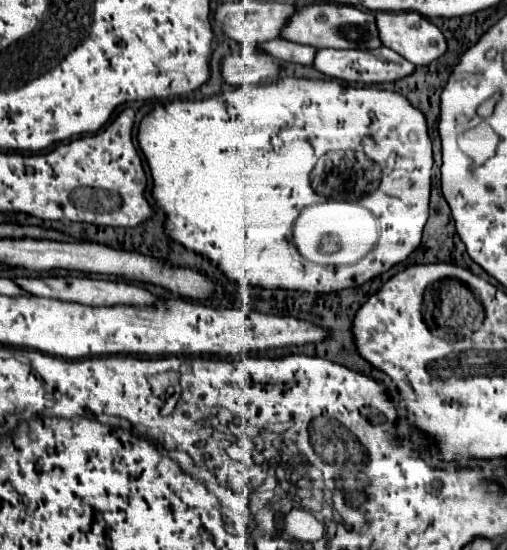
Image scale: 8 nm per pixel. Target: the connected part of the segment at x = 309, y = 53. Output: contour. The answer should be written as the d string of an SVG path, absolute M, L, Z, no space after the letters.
M276 38L272 42L264 42L264 44L260 44L260 48L266 50L268 54L272 54L274 58L282 60L282 62L312 64L314 56L316 56L316 48L314 46L296 44L296 42L288 42L288 40L282 40L282 38Z

